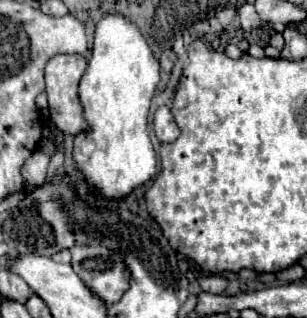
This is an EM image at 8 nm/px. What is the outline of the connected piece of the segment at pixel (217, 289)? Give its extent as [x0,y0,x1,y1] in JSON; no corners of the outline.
[200,277,228,293]

